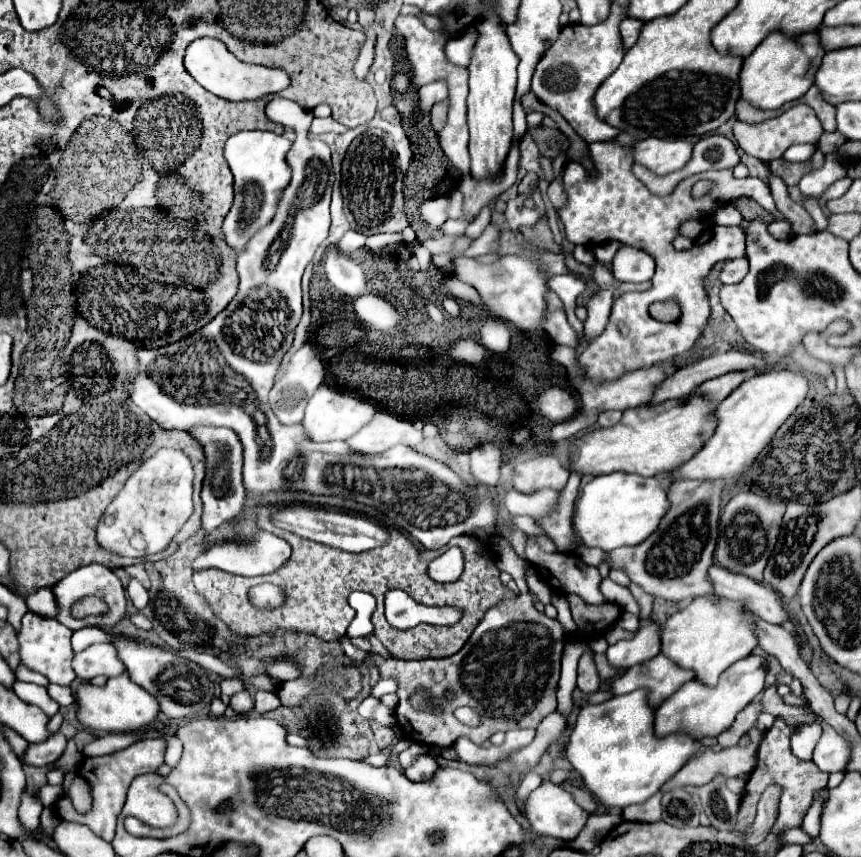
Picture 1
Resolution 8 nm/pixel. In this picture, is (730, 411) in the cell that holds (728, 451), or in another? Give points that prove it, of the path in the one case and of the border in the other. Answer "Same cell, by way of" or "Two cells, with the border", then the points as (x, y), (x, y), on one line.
Same cell, by way of (740, 433)

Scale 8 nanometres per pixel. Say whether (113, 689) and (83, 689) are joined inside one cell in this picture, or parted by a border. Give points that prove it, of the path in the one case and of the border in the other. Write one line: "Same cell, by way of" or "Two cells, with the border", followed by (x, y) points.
Same cell, by way of (112, 690)

